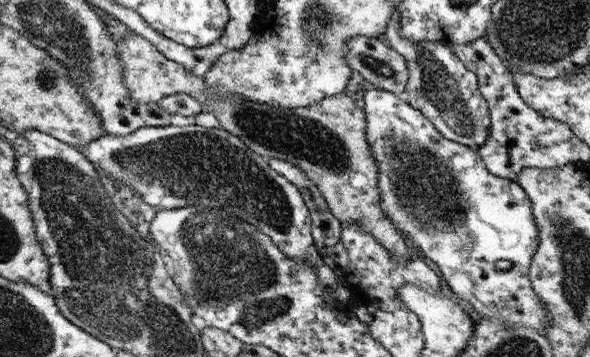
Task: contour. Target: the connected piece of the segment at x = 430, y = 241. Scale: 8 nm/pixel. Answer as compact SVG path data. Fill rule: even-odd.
M371 86L365 89L363 95L363 111L365 114L365 138L369 142L369 148L375 151L375 166L377 166L377 184L380 191L381 210L383 214L393 220L394 226L398 231L402 231L407 235L411 248L416 248L423 251L423 255L427 259L431 259L433 263L438 264L439 271L443 271L443 277L447 286L453 287L454 291L458 292L459 299L464 299L473 304L473 309L485 319L503 319L507 324L518 325L519 327L530 327L535 331L541 332L546 336L546 329L552 326L552 317L547 311L542 300L534 292L533 286L530 283L530 263L533 254L539 245L538 233L534 216L532 213L531 199L527 197L526 190L523 186L516 183L515 180L503 179L502 176L495 176L486 168L486 162L478 156L476 149L471 149L463 144L455 143L453 140L446 139L442 132L428 120L426 116L418 110L418 108L411 107L411 104L403 102L394 92L381 90ZM499 259L507 259L512 263L511 269L501 271L495 268L495 262Z

